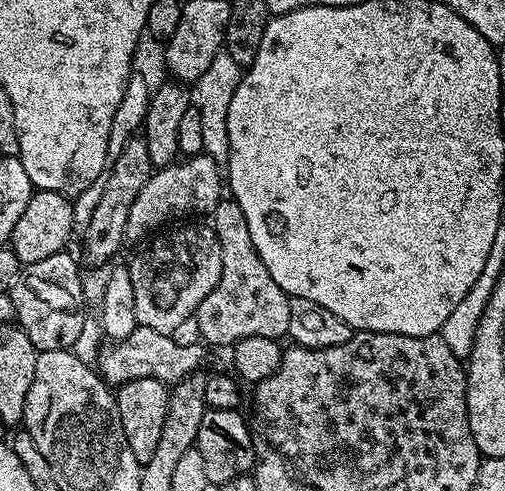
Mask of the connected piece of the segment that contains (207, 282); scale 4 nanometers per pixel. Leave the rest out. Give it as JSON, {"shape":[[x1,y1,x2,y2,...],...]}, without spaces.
{"shape":[[185,225,174,226,169,229,174,231,166,230,161,233,166,235,158,234,150,238,144,244,146,247,127,263,131,273,131,290,135,292,135,317,138,324,164,335,171,335,184,320,196,316,197,306,203,297,207,297,207,293,219,285,223,269,219,237,215,237,212,226,181,226]]}

